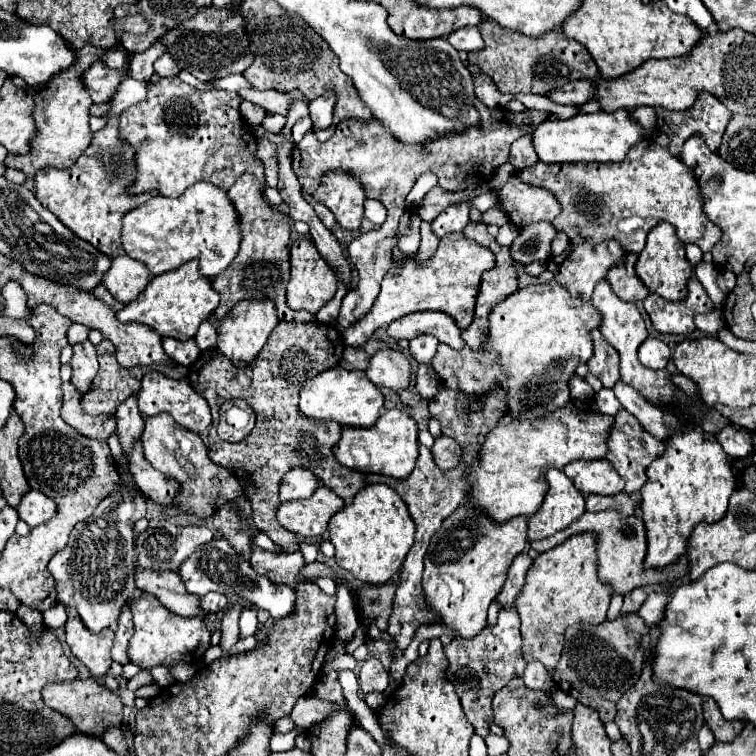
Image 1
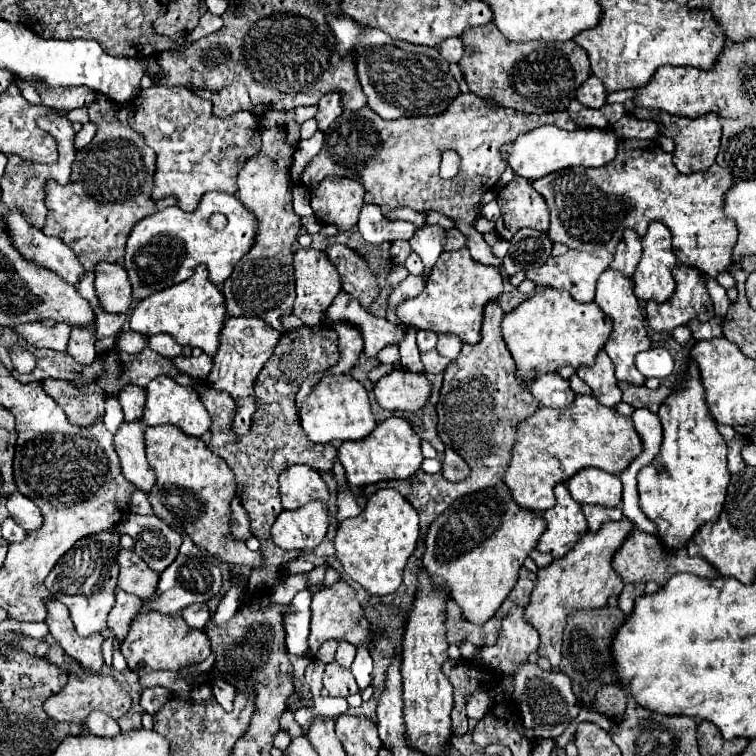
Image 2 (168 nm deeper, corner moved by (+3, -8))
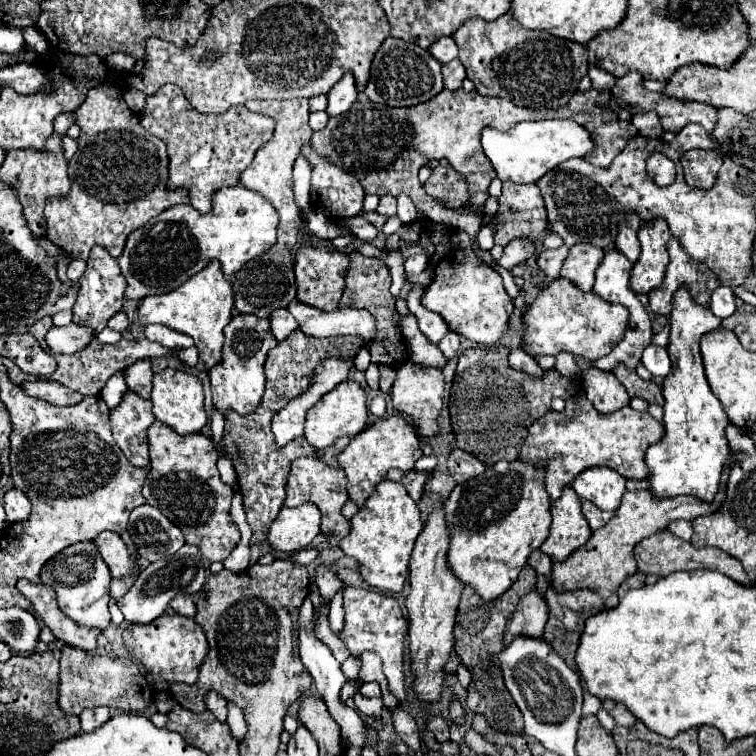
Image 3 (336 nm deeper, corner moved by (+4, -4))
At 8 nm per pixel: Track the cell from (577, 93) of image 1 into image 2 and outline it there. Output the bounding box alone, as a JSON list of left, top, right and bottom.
[576,76,606,108]

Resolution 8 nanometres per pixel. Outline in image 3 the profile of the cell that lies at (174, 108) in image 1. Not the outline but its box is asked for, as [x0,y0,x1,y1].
[139,84,275,214]

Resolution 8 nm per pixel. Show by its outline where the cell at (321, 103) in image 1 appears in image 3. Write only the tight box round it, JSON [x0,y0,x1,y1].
[327,72,357,116]

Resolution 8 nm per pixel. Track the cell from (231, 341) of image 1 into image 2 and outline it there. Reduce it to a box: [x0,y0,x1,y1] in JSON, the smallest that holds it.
[208,316,282,436]

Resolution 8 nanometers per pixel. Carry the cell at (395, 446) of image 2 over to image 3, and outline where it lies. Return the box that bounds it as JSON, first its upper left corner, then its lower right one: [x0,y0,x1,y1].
[337,414,423,506]

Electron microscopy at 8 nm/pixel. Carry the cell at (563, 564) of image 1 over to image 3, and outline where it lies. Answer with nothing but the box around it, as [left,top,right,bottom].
[551,458,735,598]

